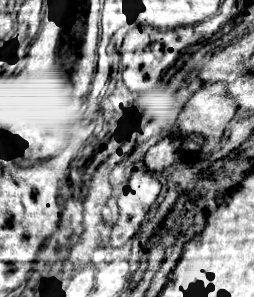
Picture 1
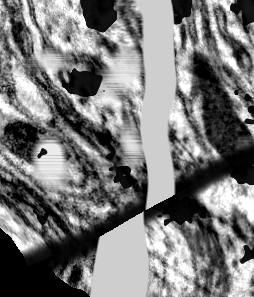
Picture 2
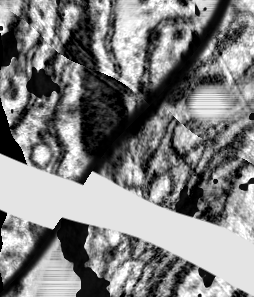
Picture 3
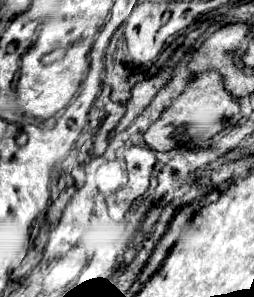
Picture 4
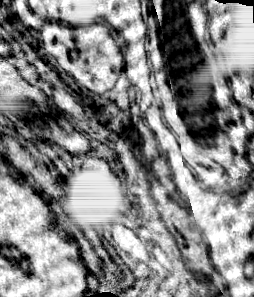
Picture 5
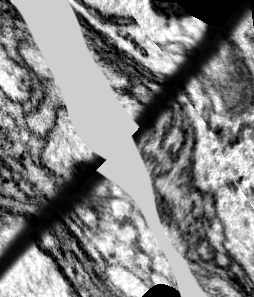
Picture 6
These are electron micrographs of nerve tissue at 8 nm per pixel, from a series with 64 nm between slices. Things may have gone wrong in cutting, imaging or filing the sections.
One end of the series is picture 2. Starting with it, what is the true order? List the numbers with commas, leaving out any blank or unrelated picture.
2, 3, 5, 1, 4, 6

